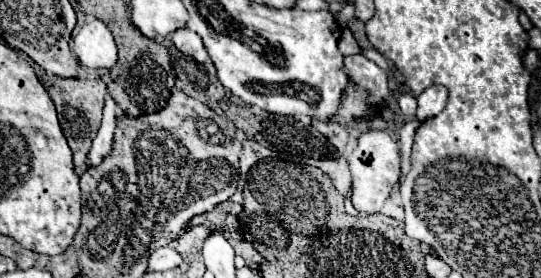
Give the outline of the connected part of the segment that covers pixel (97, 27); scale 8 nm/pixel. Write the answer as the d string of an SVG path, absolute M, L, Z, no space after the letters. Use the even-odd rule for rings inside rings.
M86 16L84 26L74 36L74 54L88 68L112 68L118 60L112 32L94 16Z

